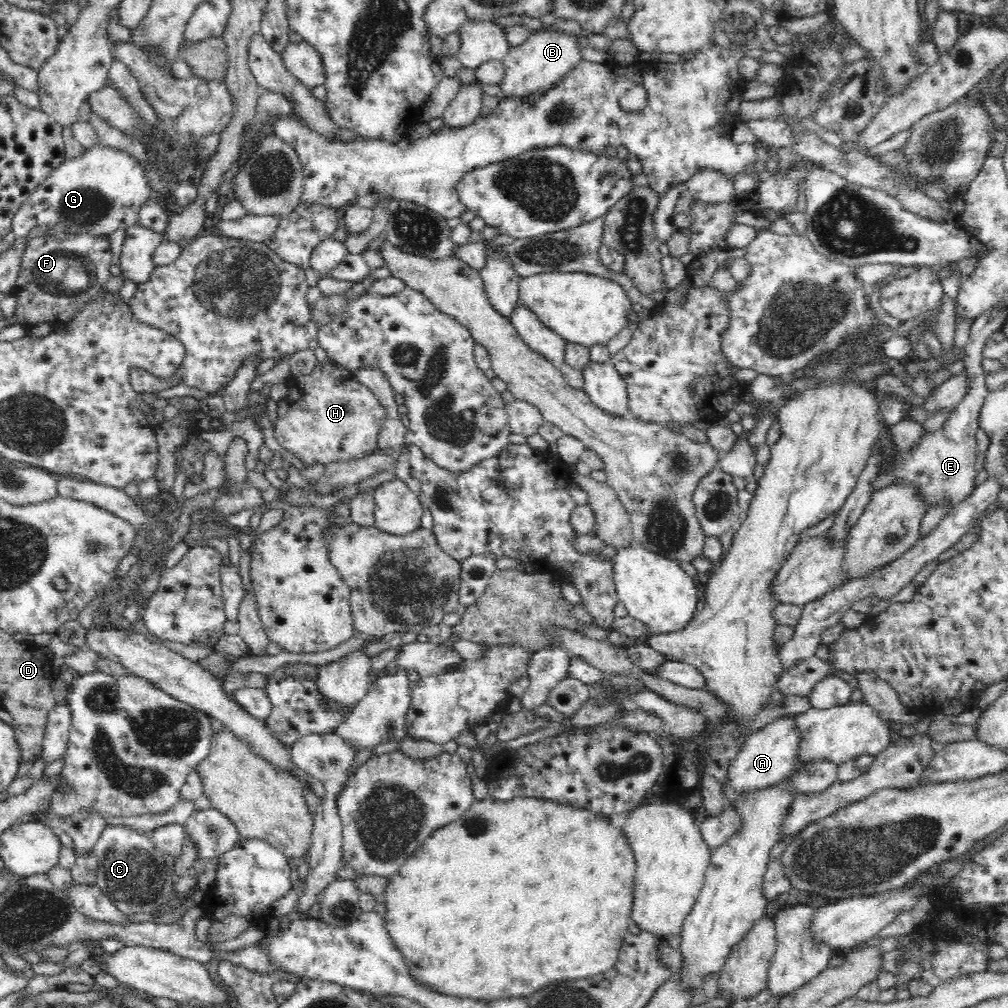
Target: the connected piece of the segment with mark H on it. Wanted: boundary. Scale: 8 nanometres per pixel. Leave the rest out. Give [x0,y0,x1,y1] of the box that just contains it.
[273,360,385,466]

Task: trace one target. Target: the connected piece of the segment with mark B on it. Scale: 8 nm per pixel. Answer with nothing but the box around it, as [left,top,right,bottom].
[500,26,581,99]

